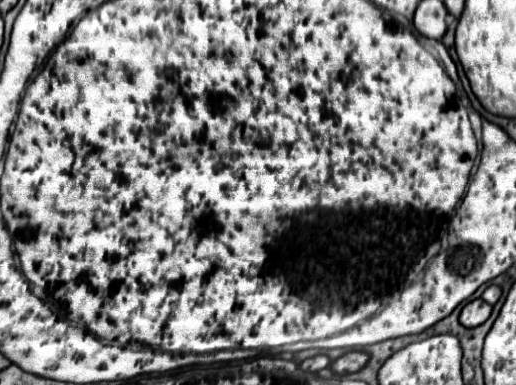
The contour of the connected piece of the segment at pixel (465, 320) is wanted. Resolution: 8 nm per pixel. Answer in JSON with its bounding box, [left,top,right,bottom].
[460,299,492,327]

